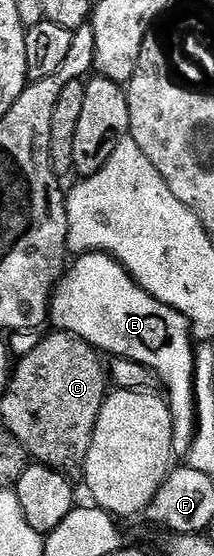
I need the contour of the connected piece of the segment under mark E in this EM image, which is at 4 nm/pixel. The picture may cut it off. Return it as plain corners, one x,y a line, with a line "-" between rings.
82,254
76,261
53,291
49,307
52,329
79,336
106,355
135,360
152,370
158,383
165,385
173,421
174,455
188,455
197,432
193,327
178,310
151,297
112,254

